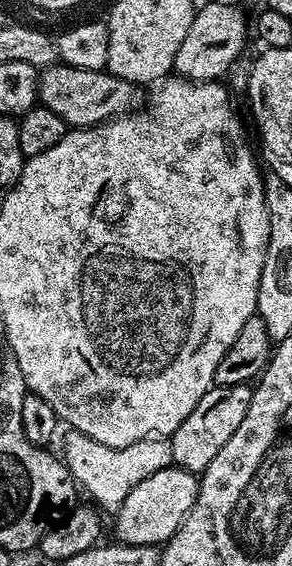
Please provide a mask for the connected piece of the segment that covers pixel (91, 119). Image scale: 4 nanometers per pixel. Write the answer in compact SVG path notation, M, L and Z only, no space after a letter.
M55 63L38 73L37 100L48 107L48 111L56 111L67 127L75 129L87 129L90 125L100 125L131 112L135 108L134 93L136 86L130 81L100 69L84 71L80 67Z

